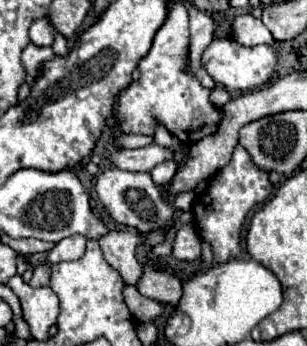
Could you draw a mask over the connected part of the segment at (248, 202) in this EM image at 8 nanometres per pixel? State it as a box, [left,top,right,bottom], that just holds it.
[193,146,273,264]

